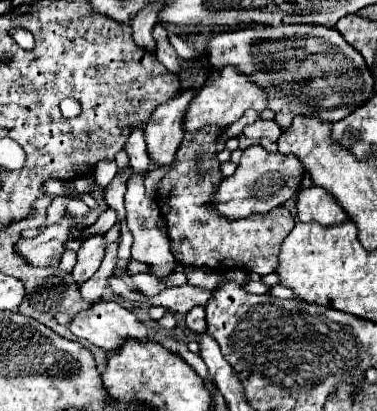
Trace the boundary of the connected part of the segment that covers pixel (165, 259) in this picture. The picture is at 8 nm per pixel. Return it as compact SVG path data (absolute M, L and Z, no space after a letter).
M132 174L128 178L128 190L126 190L126 198L124 198L124 206L126 206L126 222L128 222L128 230L134 236L134 244L132 244L132 258L148 264L150 266L150 274L156 276L158 280L168 278L170 274L174 274L176 270L176 260L170 252L170 240L168 236L162 232L160 228L160 208L156 204L156 200L150 200L144 192L144 176L140 174Z

